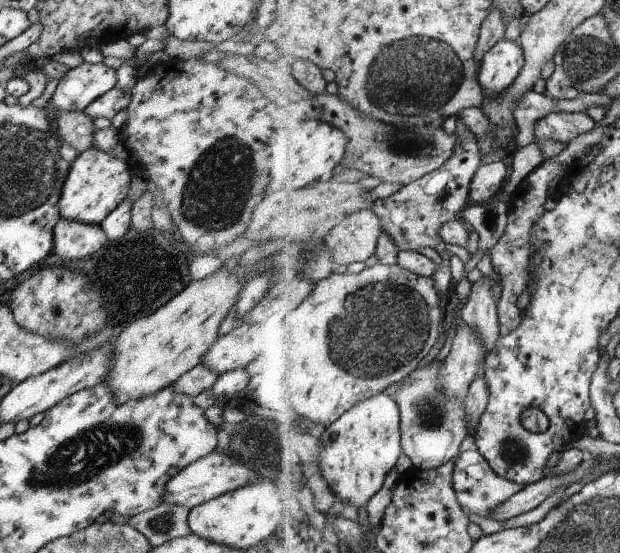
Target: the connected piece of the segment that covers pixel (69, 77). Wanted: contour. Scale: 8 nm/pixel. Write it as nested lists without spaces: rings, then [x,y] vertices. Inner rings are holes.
[[[82,62],[80,66],[68,70],[59,80],[56,90],[49,99],[59,110],[84,111],[84,108],[102,94],[111,90],[116,83],[115,70],[98,64]]]

